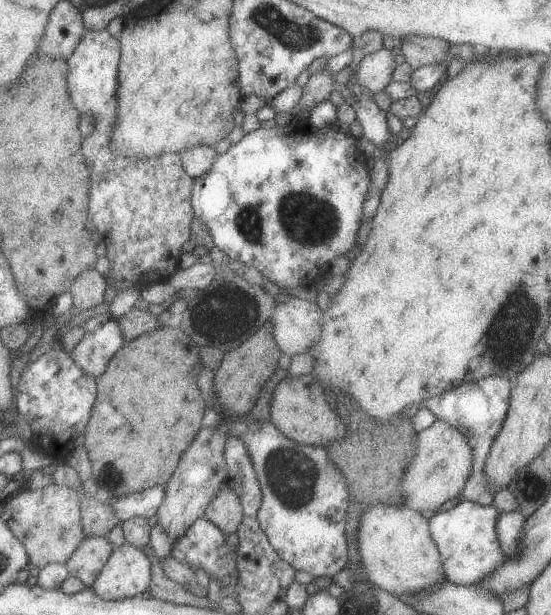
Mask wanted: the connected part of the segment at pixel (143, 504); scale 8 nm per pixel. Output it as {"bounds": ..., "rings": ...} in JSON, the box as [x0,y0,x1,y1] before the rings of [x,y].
{"bounds":[107,486,168,522],"rings":[[[157,486],[146,492],[139,492],[121,499],[110,498],[107,503],[112,505],[125,522],[136,517],[153,518],[159,516],[162,505],[168,496],[167,486]]]}

